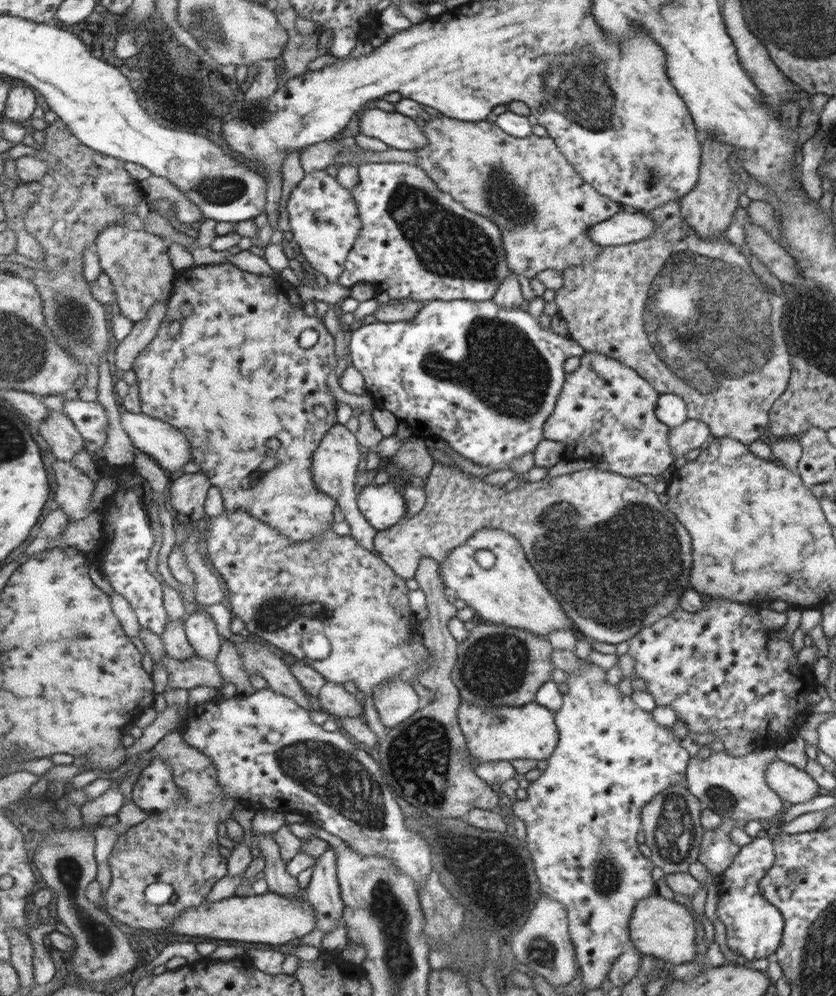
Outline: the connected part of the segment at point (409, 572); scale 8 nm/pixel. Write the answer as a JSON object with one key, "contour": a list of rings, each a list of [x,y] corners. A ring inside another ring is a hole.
{"contour":[[[433,462],[423,490],[425,502],[418,514],[407,518],[399,526],[376,531],[373,536],[372,551],[401,578],[414,578],[422,557],[436,559],[439,563],[478,530],[498,528],[513,535],[523,547],[535,574],[557,598],[565,614],[572,620],[575,632],[591,636],[597,642],[613,642],[615,632],[623,632],[623,642],[629,640],[658,618],[681,609],[681,593],[691,589],[688,583],[692,568],[689,533],[672,512],[657,500],[657,494],[647,485],[639,484],[637,479],[593,466],[550,479],[540,478],[537,482],[522,480],[515,490],[507,491],[503,484],[488,483],[459,469]],[[629,544],[639,546],[629,552]]]}

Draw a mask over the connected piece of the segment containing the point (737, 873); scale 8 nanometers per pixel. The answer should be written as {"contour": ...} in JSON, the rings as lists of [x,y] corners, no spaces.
{"contour":[[[771,837],[753,838],[750,844],[741,846],[739,852],[731,864],[723,870],[722,881],[718,885],[718,901],[714,914],[717,916],[716,925],[725,931],[725,944],[730,950],[737,950],[738,957],[742,960],[754,961],[755,959],[771,959],[777,947],[780,945],[779,940],[783,936],[784,919],[777,907],[767,902],[759,892],[757,883],[764,876],[768,868],[773,864],[774,853],[772,850]]]}

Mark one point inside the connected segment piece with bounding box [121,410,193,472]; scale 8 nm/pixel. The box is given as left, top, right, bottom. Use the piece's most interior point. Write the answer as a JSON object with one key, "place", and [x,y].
{"place":[162,441]}

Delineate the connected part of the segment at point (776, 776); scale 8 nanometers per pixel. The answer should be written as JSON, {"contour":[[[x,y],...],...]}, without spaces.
{"contour":[[[776,758],[765,766],[768,787],[789,804],[801,804],[817,796],[817,784],[802,770]]]}

